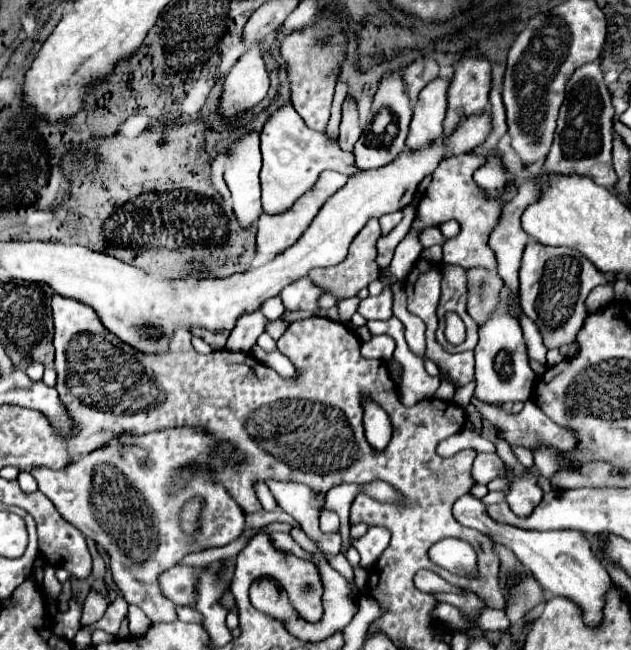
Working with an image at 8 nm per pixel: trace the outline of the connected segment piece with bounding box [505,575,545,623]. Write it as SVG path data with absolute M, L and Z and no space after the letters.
M527 575L513 585L511 599L505 605L505 613L511 623L517 623L523 619L523 615L527 611L531 611L539 603L545 603L543 591L541 591L539 583L531 575Z

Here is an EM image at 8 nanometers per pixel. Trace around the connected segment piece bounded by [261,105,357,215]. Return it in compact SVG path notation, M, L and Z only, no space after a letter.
M281 105L275 113L271 113L261 131L263 211L269 215L281 215L291 209L291 205L315 185L319 173L325 169L335 169L345 175L357 173L353 167L353 155L339 147L337 139L329 139L325 133L307 129L293 105Z

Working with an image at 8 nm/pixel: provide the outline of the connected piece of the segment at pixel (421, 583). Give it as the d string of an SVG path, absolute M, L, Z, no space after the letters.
M421 569L417 571L415 575L415 587L425 591L425 593L431 593L431 591L451 591L451 589L461 589L461 587L455 587L455 585L449 585L447 581L443 581L437 573L433 571L427 571L427 569Z

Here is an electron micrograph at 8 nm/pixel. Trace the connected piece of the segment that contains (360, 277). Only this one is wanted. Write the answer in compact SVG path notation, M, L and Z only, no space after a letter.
M371 219L367 221L367 225L357 233L357 237L353 239L351 247L349 247L349 255L343 263L331 267L331 269L313 269L309 273L309 279L321 287L323 291L327 291L329 295L333 295L337 301L343 301L343 299L349 299L349 297L355 297L363 287L367 287L369 281L377 279L379 277L379 267L375 263L375 243L377 239L381 237L381 225L377 219Z

